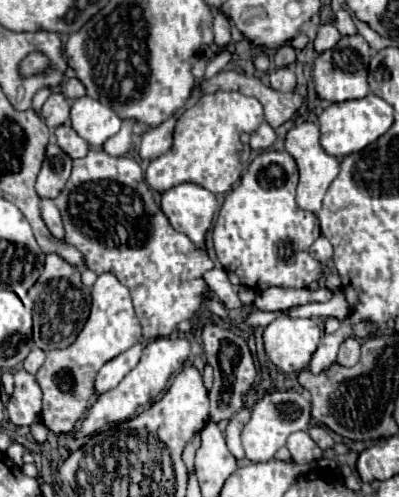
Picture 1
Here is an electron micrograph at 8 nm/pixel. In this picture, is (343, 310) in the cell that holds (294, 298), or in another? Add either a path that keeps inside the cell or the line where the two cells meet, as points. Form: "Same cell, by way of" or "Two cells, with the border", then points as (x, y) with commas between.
Two cells, with the border (287, 314), (287, 312), (291, 312), (297, 308), (301, 308), (302, 305), (328, 302), (333, 297), (333, 292)

